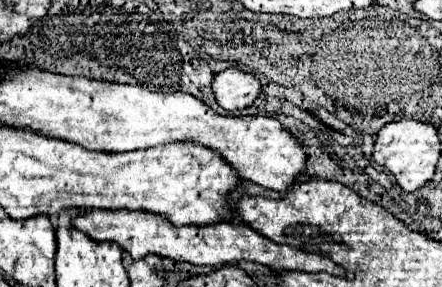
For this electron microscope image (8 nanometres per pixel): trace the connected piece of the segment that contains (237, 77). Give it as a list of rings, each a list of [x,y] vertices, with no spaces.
[[[226,69],[214,75],[212,89],[216,101],[226,111],[240,111],[254,103],[262,91],[262,83],[252,75],[240,69]]]

